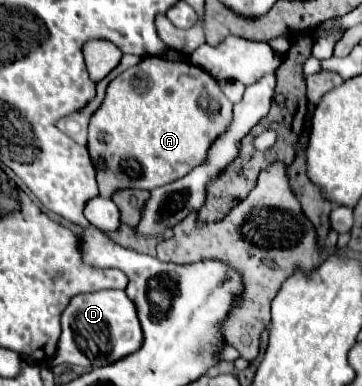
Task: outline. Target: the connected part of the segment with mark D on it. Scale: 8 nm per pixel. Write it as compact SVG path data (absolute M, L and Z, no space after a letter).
M101 289L75 295L61 315L61 327L63 333L51 365L69 363L81 367L101 367L137 351L143 343L135 305L125 291L119 289Z

